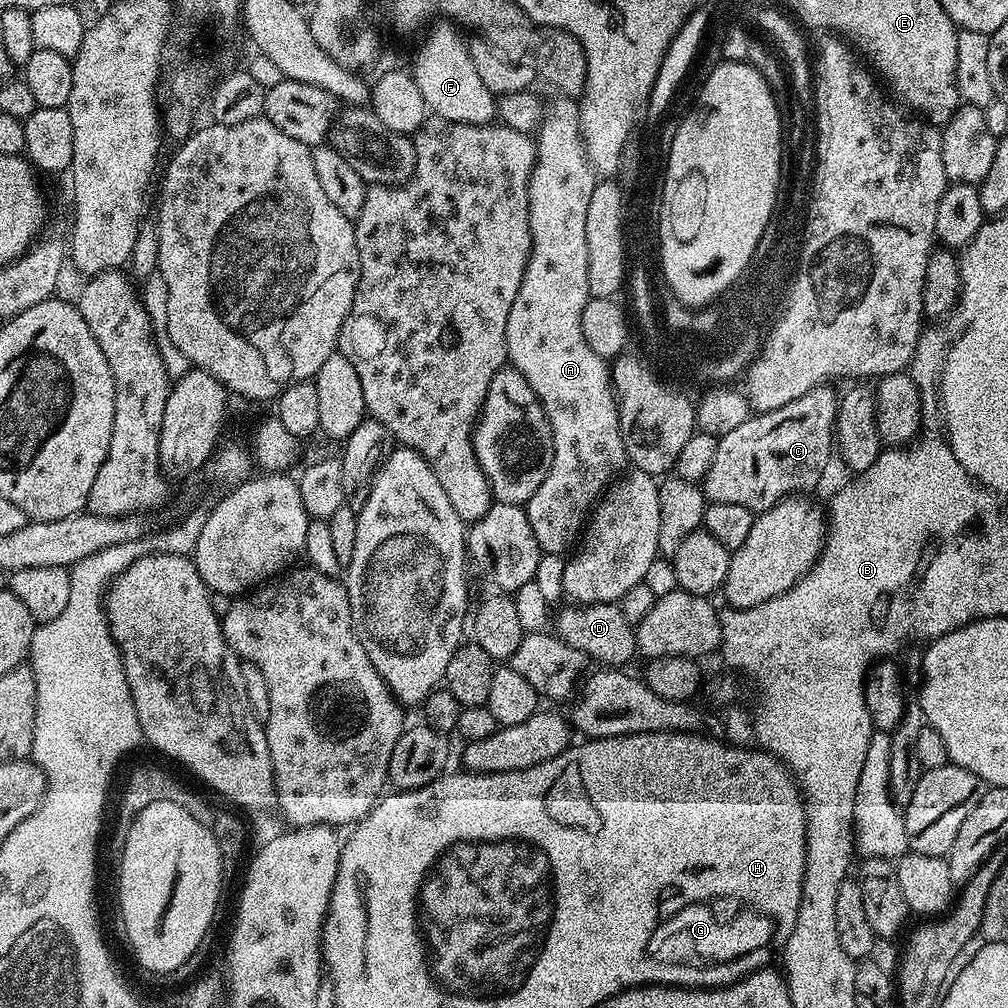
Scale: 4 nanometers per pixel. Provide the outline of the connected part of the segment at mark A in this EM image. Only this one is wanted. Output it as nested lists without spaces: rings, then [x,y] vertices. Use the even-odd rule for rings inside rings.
[[[560,96],[556,100],[552,106],[547,107],[534,140],[536,164],[528,183],[528,225],[532,253],[524,271],[522,286],[518,290],[518,298],[514,298],[514,306],[510,306],[510,318],[506,318],[506,350],[507,363],[520,372],[526,382],[530,382],[530,390],[534,390],[540,405],[546,410],[554,442],[550,470],[542,486],[534,490],[526,505],[530,530],[534,530],[534,538],[541,553],[564,554],[580,540],[590,513],[617,473],[625,467],[626,457],[620,429],[620,406],[616,390],[612,387],[609,361],[594,354],[594,350],[586,346],[586,334],[582,334],[582,310],[586,310],[586,302],[590,298],[586,206],[590,206],[590,194],[594,194],[598,176],[592,171],[584,149],[584,139],[581,138],[579,103],[573,97]]]

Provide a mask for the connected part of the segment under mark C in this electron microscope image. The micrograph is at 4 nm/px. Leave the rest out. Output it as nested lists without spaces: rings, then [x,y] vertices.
[[[822,383],[814,390],[802,394],[802,398],[794,398],[794,402],[778,406],[778,410],[751,415],[746,422],[719,437],[714,462],[702,481],[705,497],[714,504],[731,502],[759,514],[772,508],[779,500],[786,500],[804,490],[800,488],[814,487],[828,468],[828,455],[831,457],[834,452],[838,392],[832,388],[835,387],[831,383]]]

